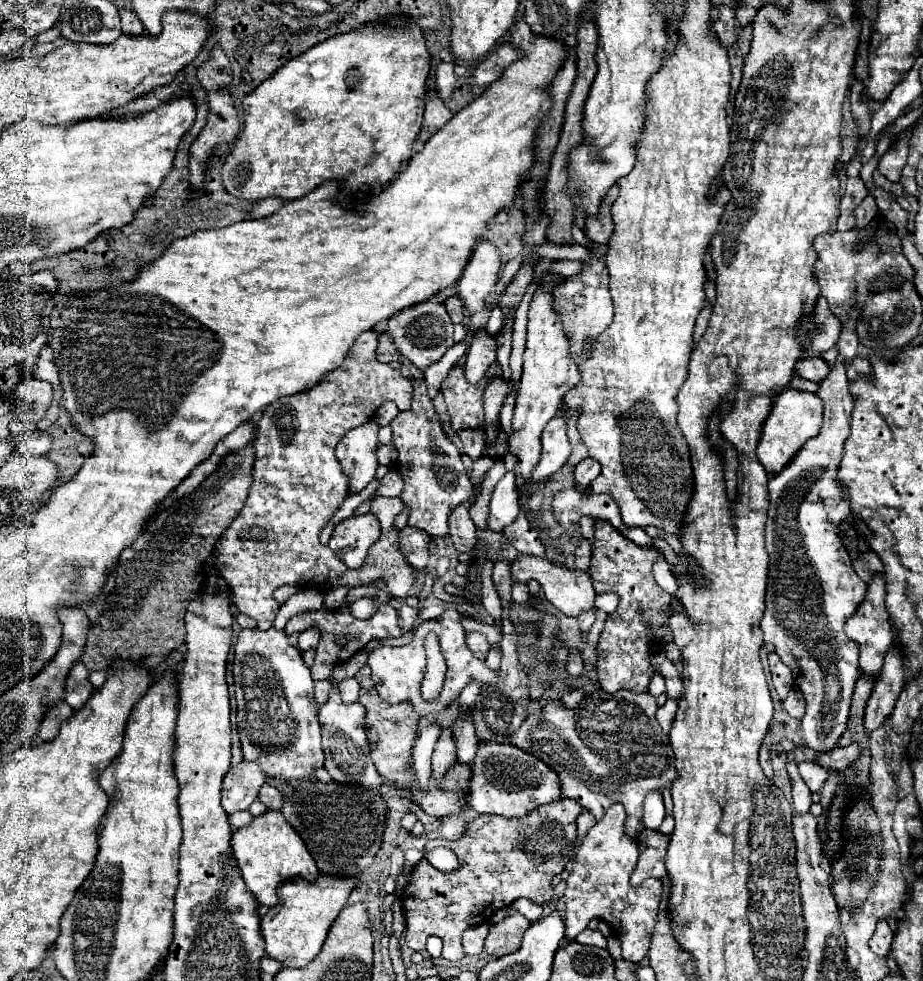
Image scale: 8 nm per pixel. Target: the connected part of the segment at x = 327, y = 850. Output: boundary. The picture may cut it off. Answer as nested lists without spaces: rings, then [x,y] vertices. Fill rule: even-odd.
[[[304,778],[292,784],[292,792],[282,796],[282,816],[302,836],[318,870],[336,876],[360,876],[372,866],[382,844],[388,804],[380,790],[346,786],[340,782],[324,784],[318,778]]]

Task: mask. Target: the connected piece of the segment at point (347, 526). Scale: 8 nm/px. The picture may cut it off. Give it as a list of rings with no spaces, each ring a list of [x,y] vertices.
[[[374,514],[350,516],[334,528],[334,534],[328,542],[334,554],[340,554],[340,560],[350,568],[362,566],[366,560],[368,548],[378,540],[378,518]]]

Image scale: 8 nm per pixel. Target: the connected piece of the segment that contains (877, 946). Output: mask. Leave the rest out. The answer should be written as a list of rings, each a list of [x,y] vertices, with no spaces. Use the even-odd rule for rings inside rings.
[[[880,920],[878,926],[876,926],[874,936],[870,938],[870,950],[878,956],[888,956],[890,946],[892,946],[892,938],[894,938],[892,928],[888,926],[886,920]]]

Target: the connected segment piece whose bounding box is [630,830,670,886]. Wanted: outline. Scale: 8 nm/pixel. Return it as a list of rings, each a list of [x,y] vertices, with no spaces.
[[[644,830],[644,832],[638,836],[640,858],[638,858],[636,870],[632,872],[632,878],[630,878],[630,882],[632,882],[634,886],[642,884],[646,878],[664,878],[664,876],[666,876],[664,858],[666,858],[666,848],[668,848],[670,836],[660,834],[660,832],[654,832],[654,834],[656,834],[656,848],[652,848],[652,846],[646,844],[646,834],[652,834],[652,832],[650,832],[650,830]]]

